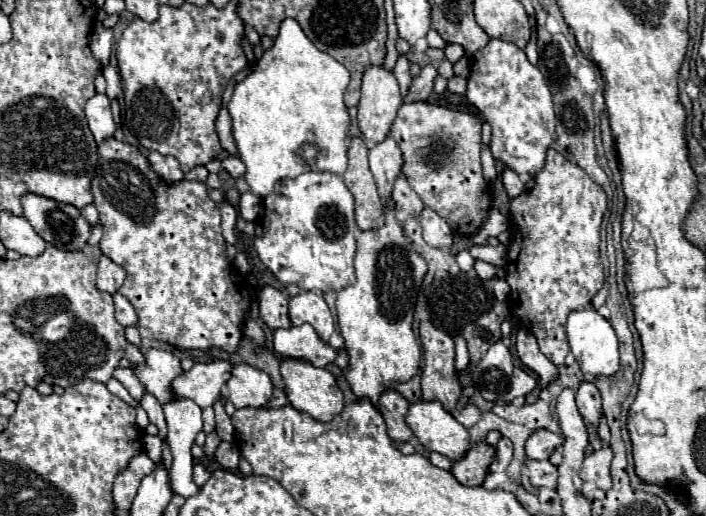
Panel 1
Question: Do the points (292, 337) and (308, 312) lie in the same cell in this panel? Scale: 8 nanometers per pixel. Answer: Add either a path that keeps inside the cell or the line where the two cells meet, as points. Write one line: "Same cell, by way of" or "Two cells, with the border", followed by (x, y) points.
Two cells, with the border (292, 325), (300, 326), (301, 324), (309, 323), (319, 333), (319, 336), (324, 341), (327, 341)

